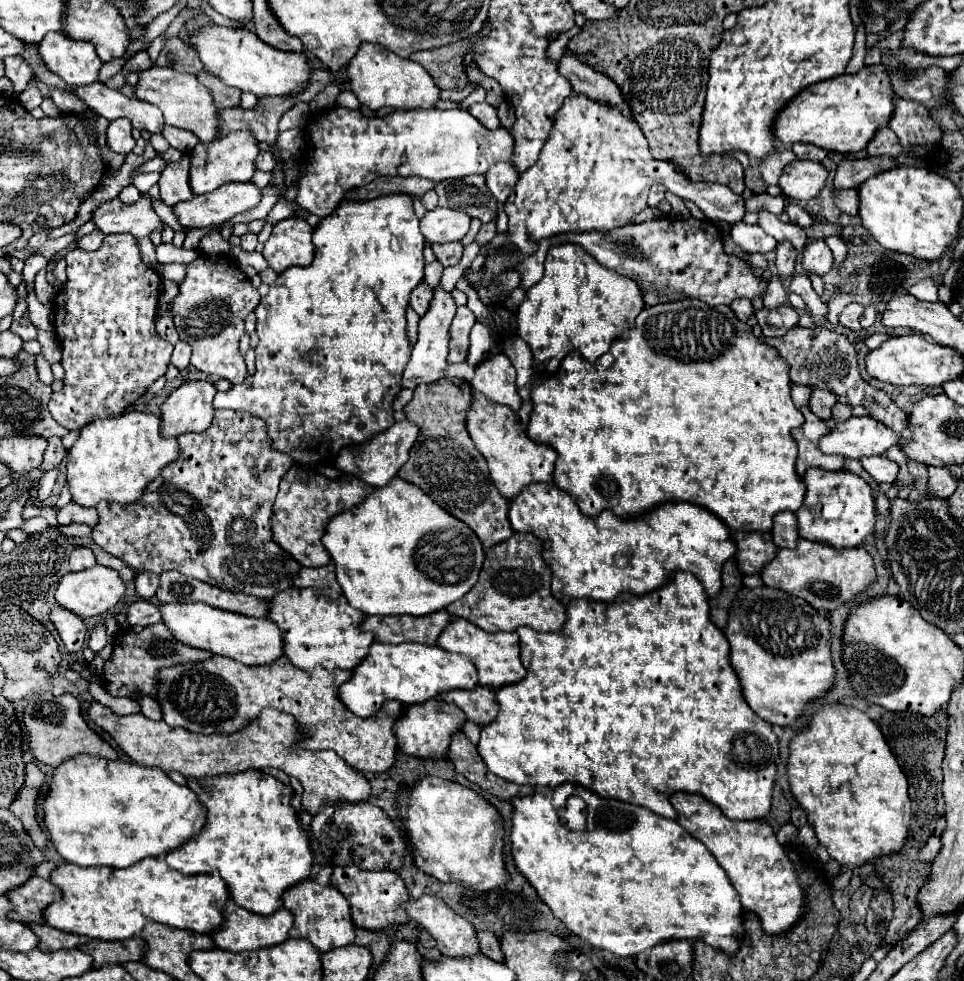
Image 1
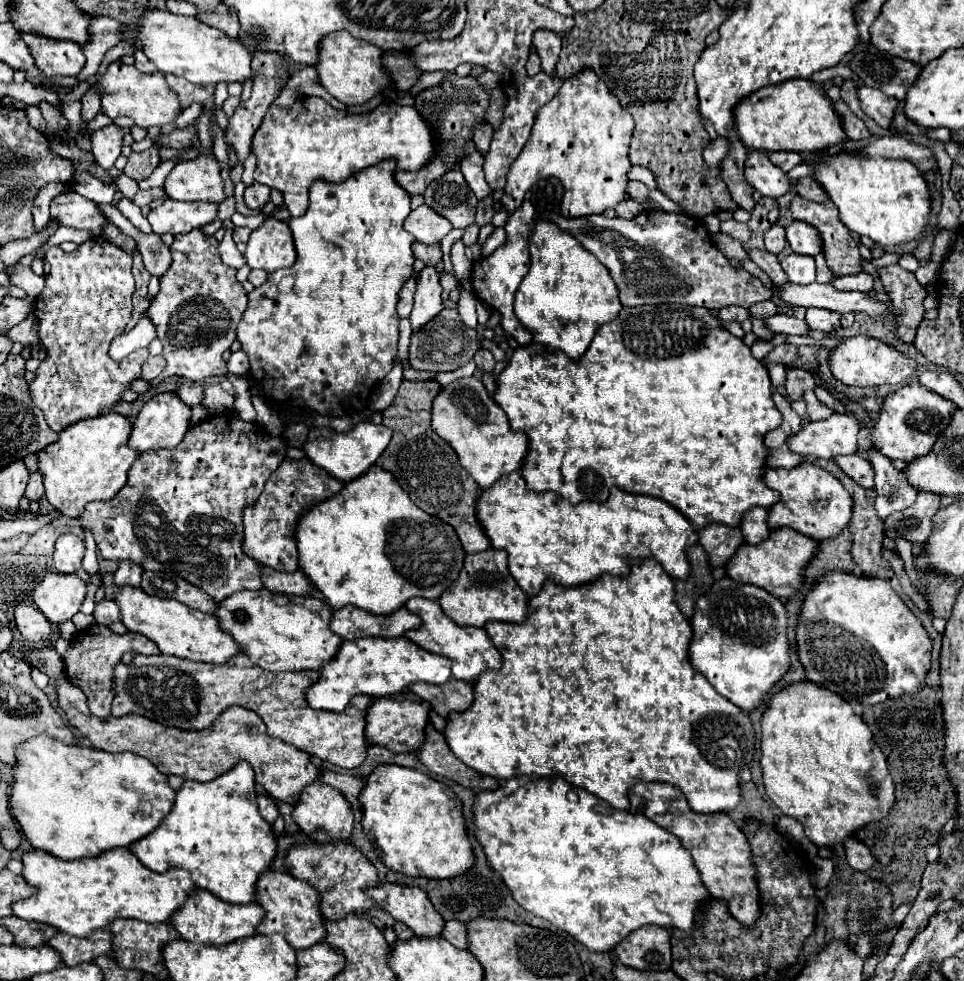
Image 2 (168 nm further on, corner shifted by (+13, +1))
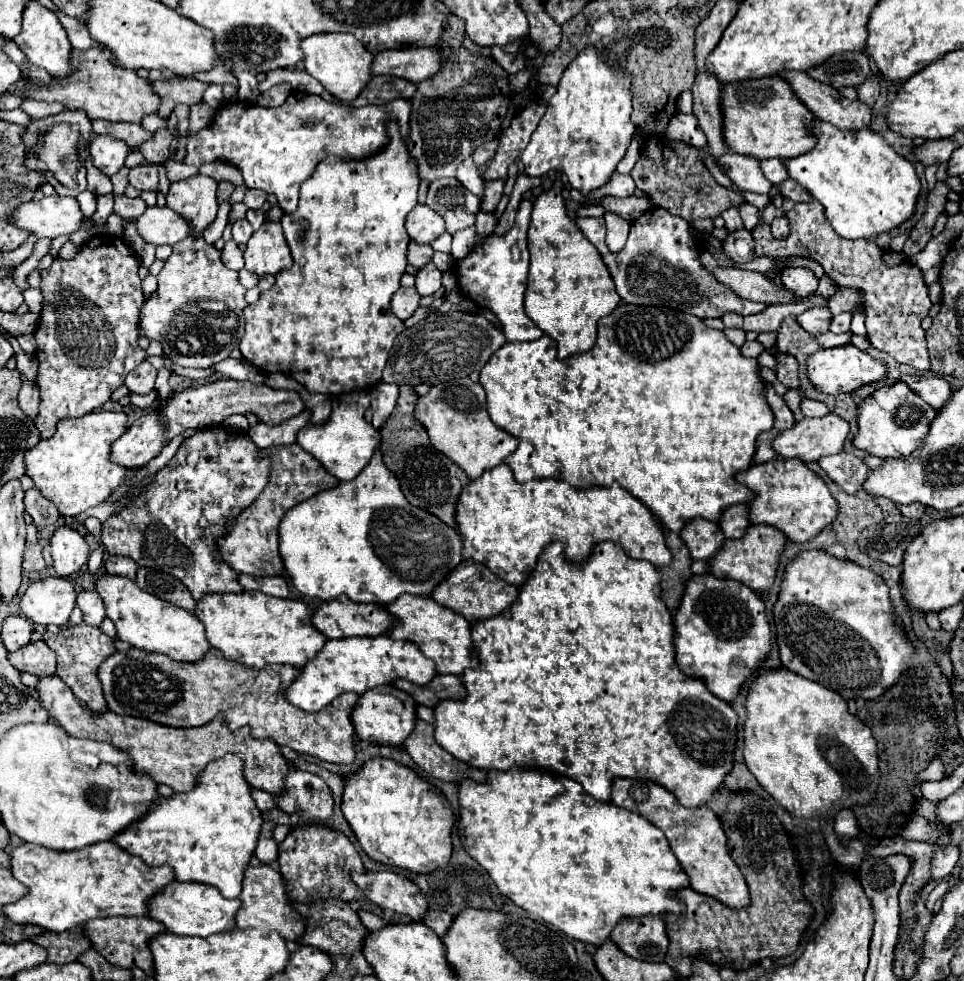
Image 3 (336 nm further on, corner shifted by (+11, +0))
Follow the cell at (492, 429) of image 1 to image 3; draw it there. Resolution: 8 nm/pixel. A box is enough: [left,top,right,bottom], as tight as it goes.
[414,378,518,480]

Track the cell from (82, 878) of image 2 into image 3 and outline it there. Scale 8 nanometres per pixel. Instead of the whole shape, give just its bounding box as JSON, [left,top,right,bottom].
[4,842,174,932]

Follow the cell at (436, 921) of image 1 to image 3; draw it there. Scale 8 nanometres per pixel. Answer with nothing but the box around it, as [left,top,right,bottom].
[352,872,428,922]

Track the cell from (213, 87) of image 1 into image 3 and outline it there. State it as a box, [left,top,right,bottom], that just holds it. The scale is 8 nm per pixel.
[152,78,208,119]

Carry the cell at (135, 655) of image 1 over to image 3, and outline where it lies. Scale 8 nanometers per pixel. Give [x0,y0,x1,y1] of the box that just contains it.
[42,624,114,712]

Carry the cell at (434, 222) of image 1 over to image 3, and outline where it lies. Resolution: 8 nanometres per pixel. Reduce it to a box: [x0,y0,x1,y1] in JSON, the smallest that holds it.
[406,204,444,244]

